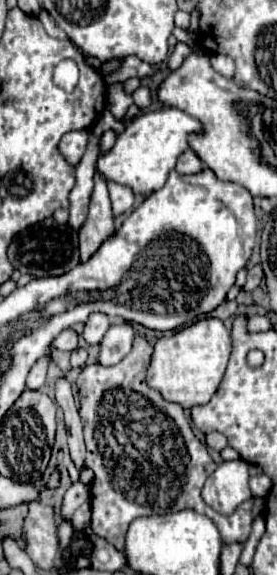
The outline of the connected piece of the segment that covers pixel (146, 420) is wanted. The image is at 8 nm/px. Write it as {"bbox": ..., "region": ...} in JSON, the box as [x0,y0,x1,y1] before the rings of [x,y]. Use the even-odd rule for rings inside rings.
{"bbox":[78,337,252,551],"region":[[[136,337],[132,351],[112,367],[104,367],[100,363],[88,365],[78,375],[78,395],[80,395],[80,419],[84,427],[86,441],[86,467],[94,471],[94,479],[90,483],[92,497],[92,529],[96,535],[104,537],[118,551],[124,549],[126,531],[136,517],[142,515],[164,515],[180,509],[194,509],[198,513],[208,515],[216,521],[224,543],[244,543],[252,525],[252,501],[242,503],[230,517],[216,513],[208,507],[200,495],[204,481],[218,467],[210,457],[206,445],[202,445],[190,429],[190,423],[184,415],[184,409],[178,403],[168,403],[162,395],[146,385],[146,369],[150,365],[152,347],[144,337]]]}

